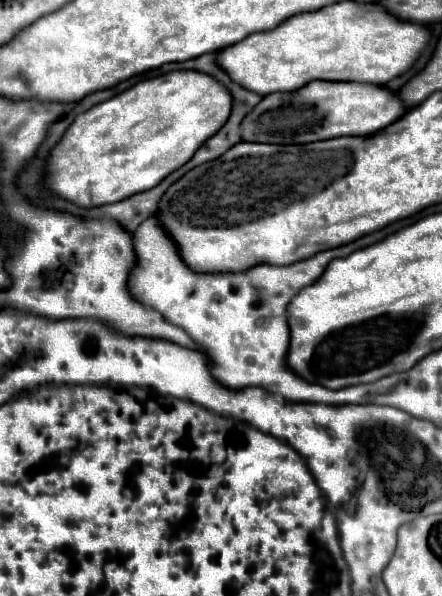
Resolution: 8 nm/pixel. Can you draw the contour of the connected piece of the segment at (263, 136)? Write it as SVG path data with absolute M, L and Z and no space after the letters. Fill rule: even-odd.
M314 80L296 92L276 92L264 96L260 104L244 116L242 140L268 144L306 144L338 136L370 136L400 118L406 108L388 92L372 84L336 84Z

